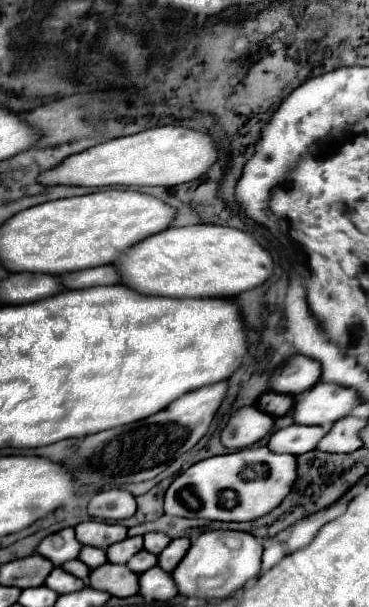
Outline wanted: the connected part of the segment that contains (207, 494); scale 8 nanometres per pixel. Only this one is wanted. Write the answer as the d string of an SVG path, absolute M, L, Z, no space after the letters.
M267 446L201 460L179 474L165 494L165 514L207 518L221 522L247 522L269 514L295 482L295 456L275 454Z

